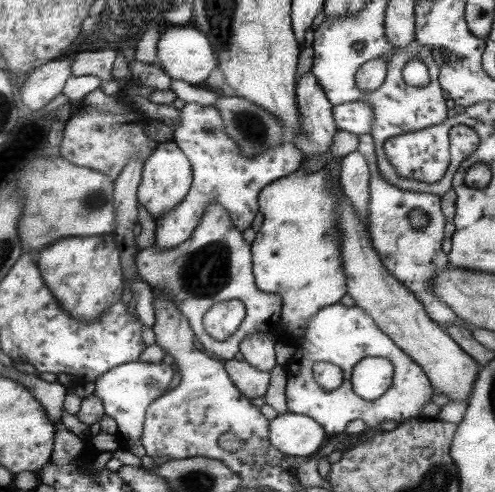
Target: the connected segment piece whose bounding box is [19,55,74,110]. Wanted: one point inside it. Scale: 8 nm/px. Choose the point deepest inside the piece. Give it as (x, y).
(43, 84)

